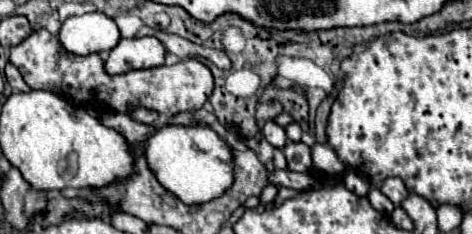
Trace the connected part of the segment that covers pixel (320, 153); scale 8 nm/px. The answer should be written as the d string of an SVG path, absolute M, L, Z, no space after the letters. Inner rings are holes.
M313 144L313 168L327 172L331 176L339 176L339 178L347 174L345 166L327 144Z

